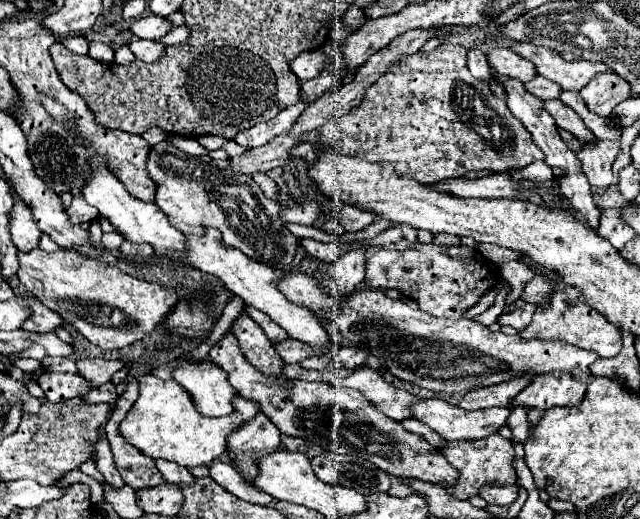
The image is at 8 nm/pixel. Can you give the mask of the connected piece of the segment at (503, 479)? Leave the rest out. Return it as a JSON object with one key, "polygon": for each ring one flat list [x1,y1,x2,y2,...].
{"polygon":[[489,434,479,442,445,442,445,446,437,450,445,454,445,458,451,462,451,466,455,466,455,470,459,470,459,482,455,482,455,486,445,486,445,490,455,498,467,500,479,494,479,490,485,484,489,486,517,484,517,472,513,468,513,460,515,460,513,444,511,440,501,438,499,434]]}

